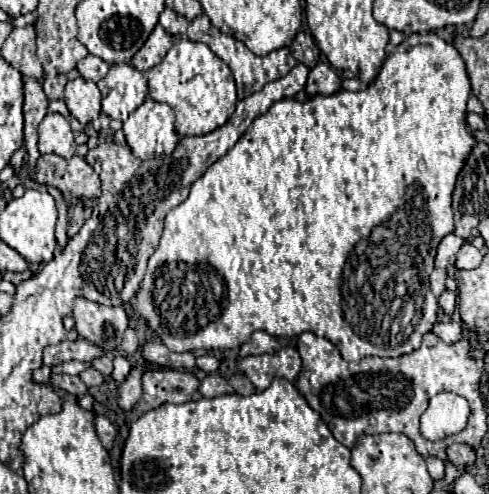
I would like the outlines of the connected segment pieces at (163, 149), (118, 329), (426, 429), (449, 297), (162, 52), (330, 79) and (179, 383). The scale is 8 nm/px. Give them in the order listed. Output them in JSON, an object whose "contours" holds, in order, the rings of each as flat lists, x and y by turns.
{"contours":[[[146,98,144,104,128,116,122,130,128,146,142,160,156,154,172,154,180,140,174,130,174,110,168,104,160,104,150,98]],[[76,298,72,316,76,332,82,338,104,346,104,350,116,350,122,344,122,334,128,328,128,318,122,308,110,308,86,298]],[[440,392,430,398,428,410,420,418,420,430,428,440,442,440,464,430,470,414,468,402,454,392]],[[446,290,442,296,440,296,440,308,446,312,446,314,452,314,454,308,456,308,456,292,452,290]],[[156,24,150,38,144,42,144,46,138,50,138,54,132,58,132,66,136,66,142,72,150,70,166,56,166,52,170,50,170,46,174,42,176,42,176,36,172,36,160,24]],[[320,62,316,68,310,70,308,82,306,82,306,94,308,96,316,96,316,94,324,94,330,96,334,92,342,90,342,80,336,74,334,68,330,68,328,64]],[[164,368,148,370,142,376,142,398,134,406,134,412,140,416,164,402,184,404,190,400,192,392,197,391,199,383,190,372,164,370]]]}

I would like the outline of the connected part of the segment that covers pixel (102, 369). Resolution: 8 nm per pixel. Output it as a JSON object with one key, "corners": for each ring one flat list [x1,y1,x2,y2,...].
{"corners":[[108,354,100,356,100,358,96,358,96,362,92,362,92,366,94,366,100,374,110,376,110,374,112,374,112,356,108,356]]}

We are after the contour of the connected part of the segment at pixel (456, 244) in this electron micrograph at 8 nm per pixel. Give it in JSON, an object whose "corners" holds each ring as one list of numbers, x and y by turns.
{"corners":[[456,234,444,236,440,246,438,246,438,254,436,254,436,268,444,268,446,270,454,262,454,258,456,258,458,250,462,248,462,244,464,244,464,240,458,238]]}

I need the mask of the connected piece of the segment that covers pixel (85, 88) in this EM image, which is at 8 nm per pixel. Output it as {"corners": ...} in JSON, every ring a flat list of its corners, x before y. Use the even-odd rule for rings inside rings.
{"corners":[[82,76,76,80,70,80,66,84,64,102,70,110,70,114,80,122,88,124,100,114,100,90,92,80,84,80]]}

